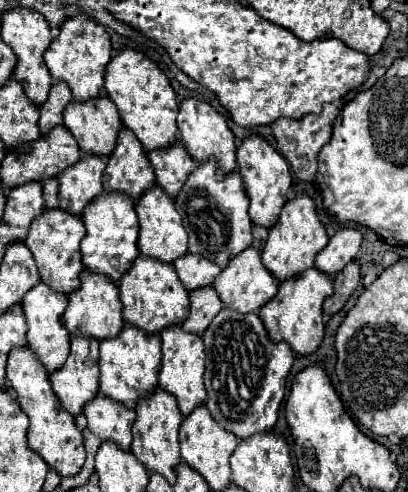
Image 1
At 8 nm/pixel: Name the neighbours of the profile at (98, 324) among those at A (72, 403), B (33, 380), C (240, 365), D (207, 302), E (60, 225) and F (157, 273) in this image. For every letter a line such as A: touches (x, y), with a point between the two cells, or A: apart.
A: touches (85, 337)
B: apart
C: apart
D: apart
E: touches (79, 283)
F: touches (121, 303)

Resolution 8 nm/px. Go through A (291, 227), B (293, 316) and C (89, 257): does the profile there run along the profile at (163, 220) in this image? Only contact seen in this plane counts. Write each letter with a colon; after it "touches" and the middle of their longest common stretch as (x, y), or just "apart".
A: apart
B: apart
C: touches (138, 229)

